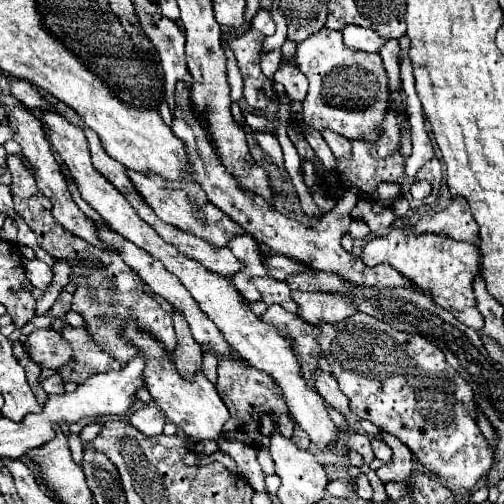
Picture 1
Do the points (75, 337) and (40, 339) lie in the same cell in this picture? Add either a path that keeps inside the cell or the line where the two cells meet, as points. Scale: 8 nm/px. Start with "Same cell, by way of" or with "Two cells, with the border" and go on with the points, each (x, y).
Two cells, with the border (56, 371), (71, 360), (72, 356), (72, 348), (63, 340), (60, 334)

